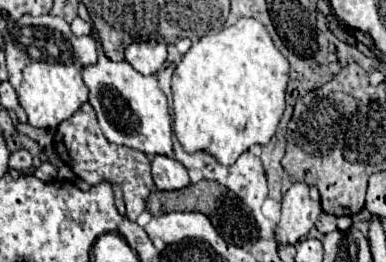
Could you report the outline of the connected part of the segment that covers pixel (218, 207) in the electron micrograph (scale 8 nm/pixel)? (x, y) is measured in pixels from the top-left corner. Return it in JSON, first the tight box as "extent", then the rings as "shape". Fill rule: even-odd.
{"extent":[146,181,258,245],"shape":[[[200,181],[196,185],[188,185],[184,189],[178,191],[152,191],[148,201],[146,201],[146,209],[152,215],[160,215],[160,213],[172,213],[172,211],[202,211],[206,217],[210,217],[210,221],[214,223],[214,227],[218,229],[218,233],[232,245],[248,245],[254,243],[258,237],[258,227],[256,221],[252,217],[252,213],[246,209],[246,205],[234,195],[230,193],[226,187],[222,187],[216,181]]]}

